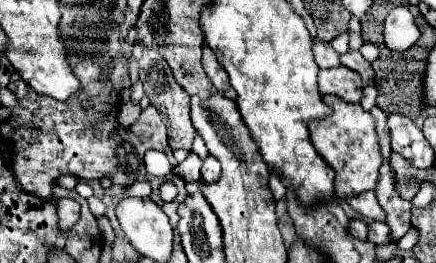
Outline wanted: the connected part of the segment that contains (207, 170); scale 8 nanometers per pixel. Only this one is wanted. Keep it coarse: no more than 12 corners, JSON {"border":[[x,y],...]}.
{"border":[[215,157],[203,159],[201,177],[217,181],[221,165]]}

